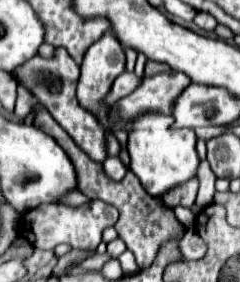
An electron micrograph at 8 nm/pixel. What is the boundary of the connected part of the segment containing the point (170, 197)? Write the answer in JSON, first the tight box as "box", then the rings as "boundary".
{"box":[163,178,199,208],"boundary":[[[197,178],[187,180],[185,184],[179,184],[179,186],[171,188],[169,192],[165,192],[163,200],[165,200],[165,204],[171,206],[171,208],[175,208],[175,206],[179,206],[179,204],[181,204],[181,206],[191,206],[191,204],[195,202],[195,196],[197,196],[197,186],[199,186]]]}

